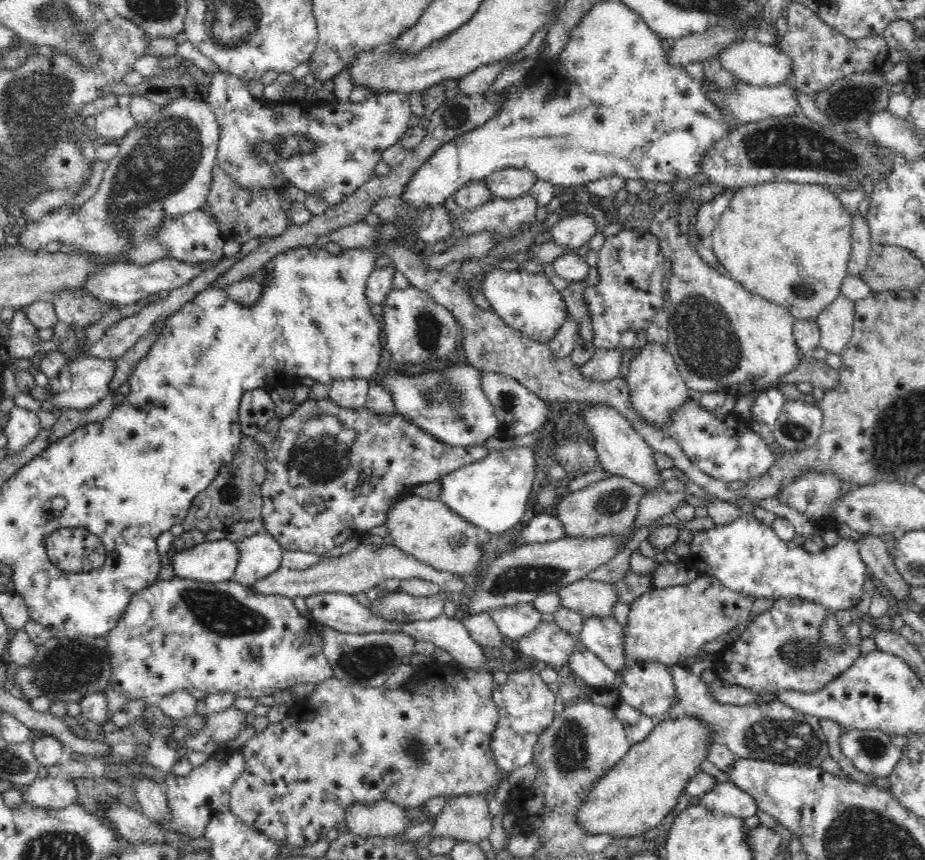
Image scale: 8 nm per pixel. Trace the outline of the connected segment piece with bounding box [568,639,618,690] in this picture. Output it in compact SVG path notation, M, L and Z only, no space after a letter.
M579 639L576 640L574 652L568 664L575 676L595 690L611 688L614 680L618 678L616 671L606 666L606 663L602 662L598 655L590 652Z

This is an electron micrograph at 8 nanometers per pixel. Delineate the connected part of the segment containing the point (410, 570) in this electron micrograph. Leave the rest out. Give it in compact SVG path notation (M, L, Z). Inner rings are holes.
M359 541L354 545L354 549L349 553L339 554L333 553L333 556L327 559L318 561L318 564L306 568L306 570L290 570L288 567L281 566L274 571L270 576L258 580L252 584L252 589L260 594L273 594L288 597L291 599L296 596L312 596L325 592L343 592L346 594L358 594L359 592L368 592L370 588L381 586L385 580L390 578L399 578L405 581L411 578L420 578L441 586L444 592L448 592L451 596L457 596L464 590L465 583L462 577L436 570L434 567L426 563L416 560L392 545L374 545L366 544Z

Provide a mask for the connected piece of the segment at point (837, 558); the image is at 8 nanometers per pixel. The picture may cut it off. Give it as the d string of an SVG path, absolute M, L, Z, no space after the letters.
M744 512L741 518L728 525L716 525L712 529L694 533L693 540L689 544L689 553L682 558L690 570L696 570L700 575L712 575L720 579L720 582L746 596L755 598L780 598L800 597L806 600L826 606L830 613L839 610L854 610L862 596L863 584L867 574L867 566L862 560L858 550L856 539L841 539L838 544L826 547L819 553L805 550L803 545L793 541L784 541L776 531L763 523L760 523L754 513Z

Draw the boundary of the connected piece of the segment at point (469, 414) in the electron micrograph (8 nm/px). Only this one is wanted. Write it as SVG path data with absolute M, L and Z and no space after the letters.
M464 363L448 367L446 370L422 372L419 376L407 376L401 374L400 369L390 369L381 380L378 378L378 385L389 392L396 413L426 430L426 433L430 433L430 436L438 441L450 446L484 446L488 438L498 436L500 426L493 404L490 404L482 389L482 375L480 369Z

